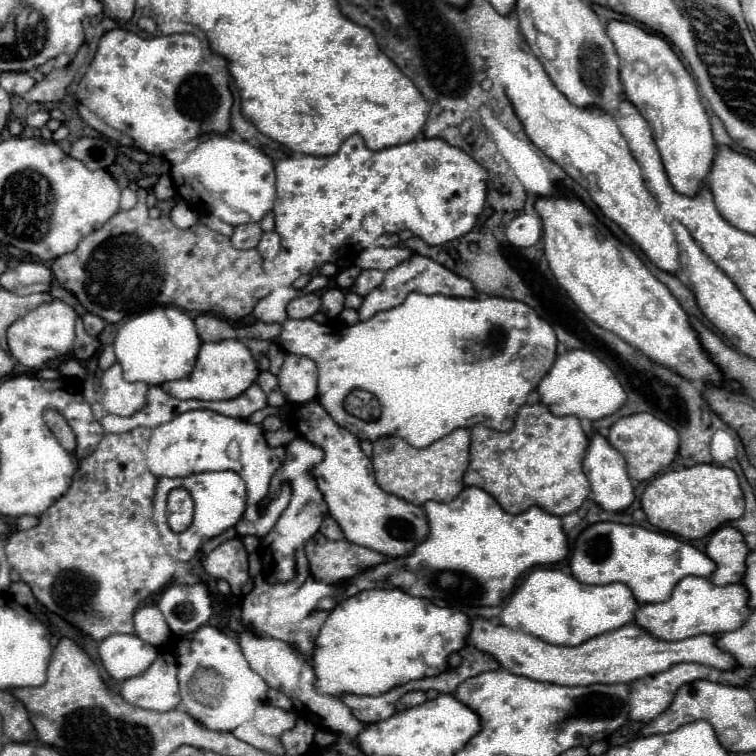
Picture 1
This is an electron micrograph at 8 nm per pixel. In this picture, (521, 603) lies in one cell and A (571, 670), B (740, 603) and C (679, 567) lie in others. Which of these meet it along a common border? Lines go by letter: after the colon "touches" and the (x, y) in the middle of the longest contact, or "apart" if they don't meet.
A: touches (563, 645)
B: touches (636, 612)
C: touches (608, 583)

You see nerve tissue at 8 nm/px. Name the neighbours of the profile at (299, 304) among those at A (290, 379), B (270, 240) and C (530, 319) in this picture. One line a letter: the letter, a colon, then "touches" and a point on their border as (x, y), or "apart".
A: apart
B: apart
C: touches (299, 319)

